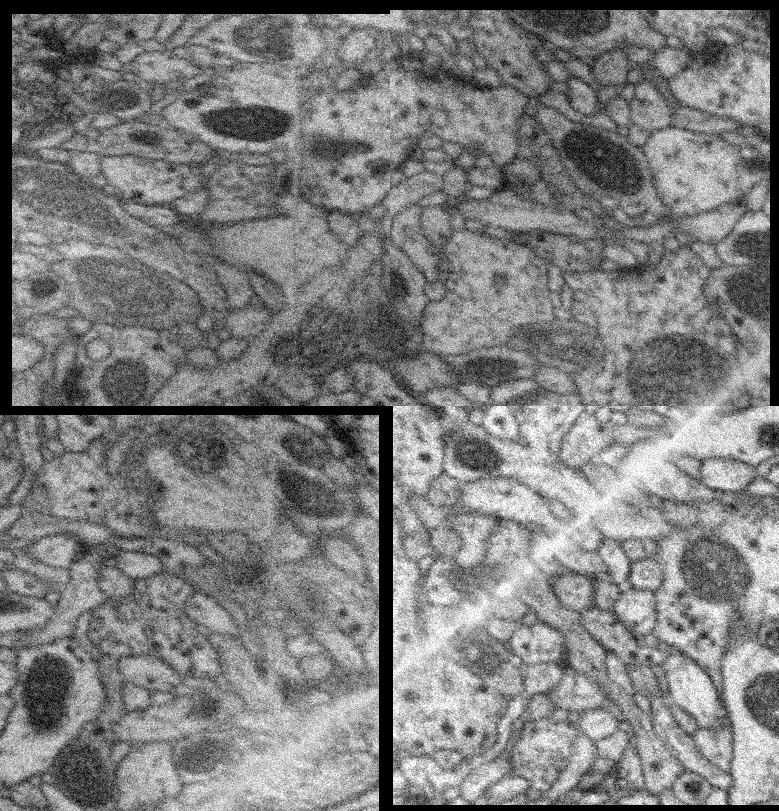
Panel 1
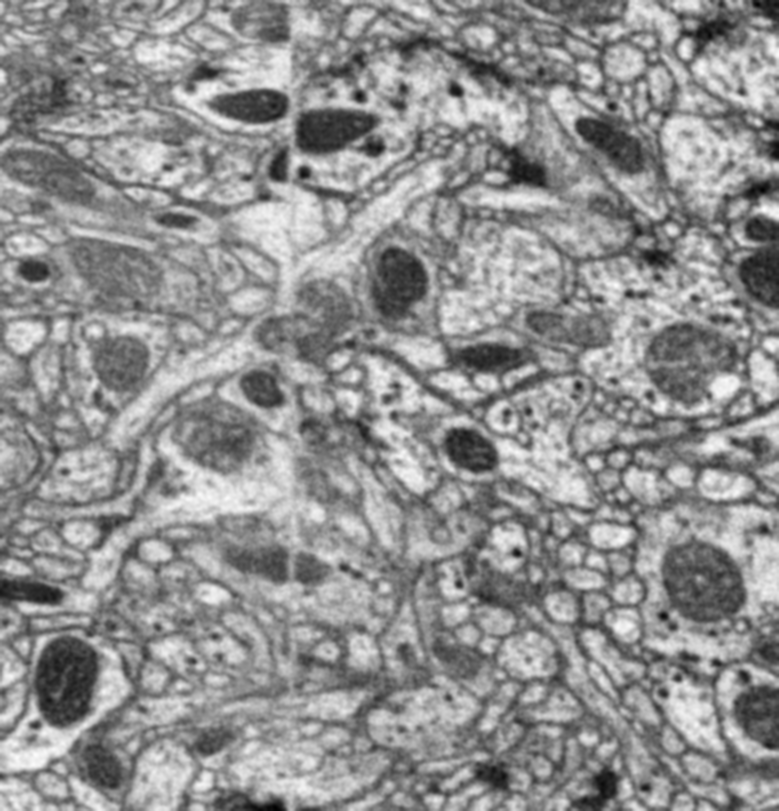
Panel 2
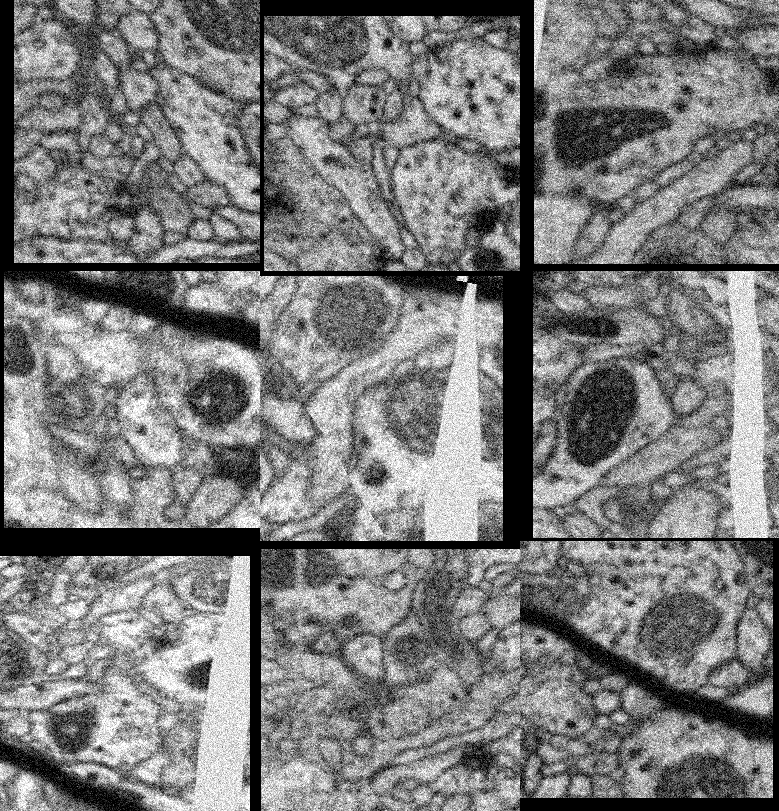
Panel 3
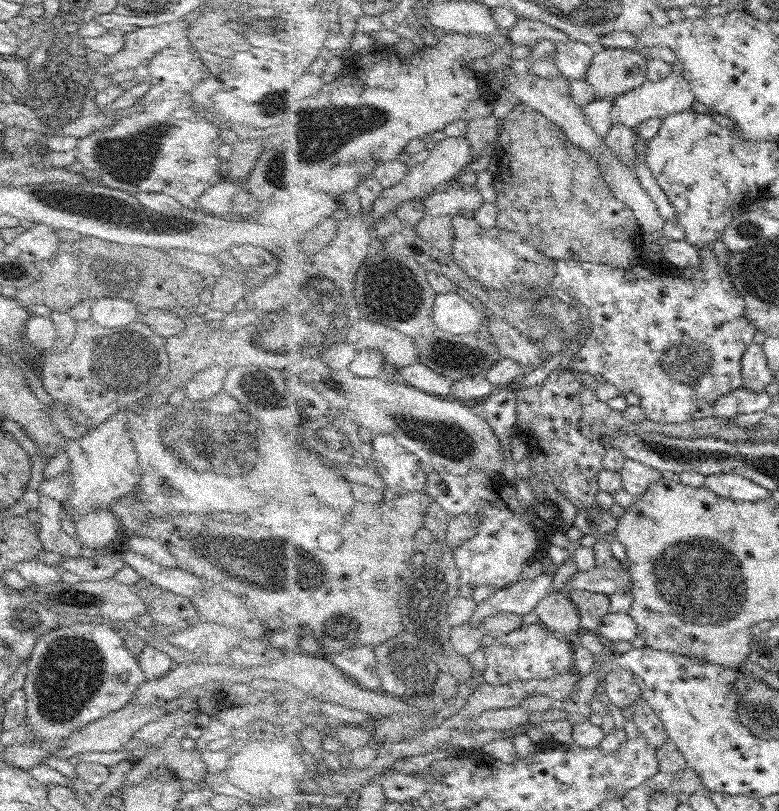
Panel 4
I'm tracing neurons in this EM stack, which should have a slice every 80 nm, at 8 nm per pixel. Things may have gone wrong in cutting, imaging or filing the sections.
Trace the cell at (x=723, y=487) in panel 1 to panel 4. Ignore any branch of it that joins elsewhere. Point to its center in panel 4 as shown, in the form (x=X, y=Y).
(x=733, y=486)

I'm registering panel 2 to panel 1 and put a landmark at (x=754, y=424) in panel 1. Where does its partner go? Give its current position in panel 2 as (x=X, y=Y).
(x=745, y=436)

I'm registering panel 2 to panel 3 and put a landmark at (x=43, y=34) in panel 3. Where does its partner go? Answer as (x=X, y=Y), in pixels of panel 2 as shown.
(x=527, y=638)

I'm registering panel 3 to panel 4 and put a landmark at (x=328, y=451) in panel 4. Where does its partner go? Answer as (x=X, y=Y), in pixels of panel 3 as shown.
(x=69, y=422)

